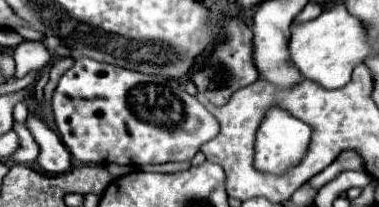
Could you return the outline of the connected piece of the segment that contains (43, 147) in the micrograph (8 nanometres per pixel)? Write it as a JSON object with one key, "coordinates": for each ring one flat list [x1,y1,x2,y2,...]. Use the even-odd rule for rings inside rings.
{"coordinates":[[28,115,26,127,30,129,30,133,34,135,36,143,40,145,40,157,38,157,38,165,46,171,46,173,66,173,72,167,72,155,66,149,66,145,60,141,60,137,50,131,38,117]]}

